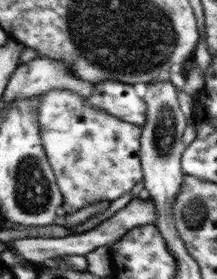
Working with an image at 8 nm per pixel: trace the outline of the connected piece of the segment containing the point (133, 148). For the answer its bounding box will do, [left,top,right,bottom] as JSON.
[39,88,143,213]

